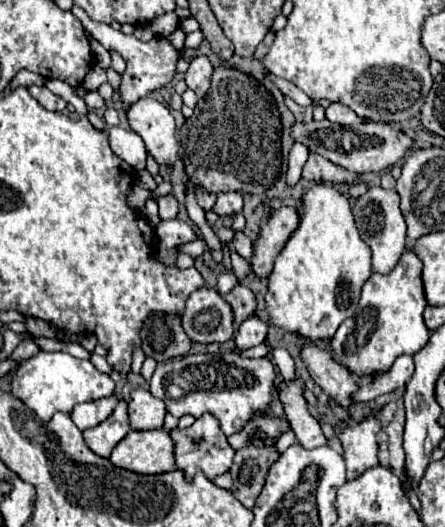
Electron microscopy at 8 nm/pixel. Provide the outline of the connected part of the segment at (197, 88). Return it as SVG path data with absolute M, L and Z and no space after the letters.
M205 55L193 57L185 73L185 83L189 89L197 93L197 97L203 97L211 85L211 73L213 73L213 65Z

